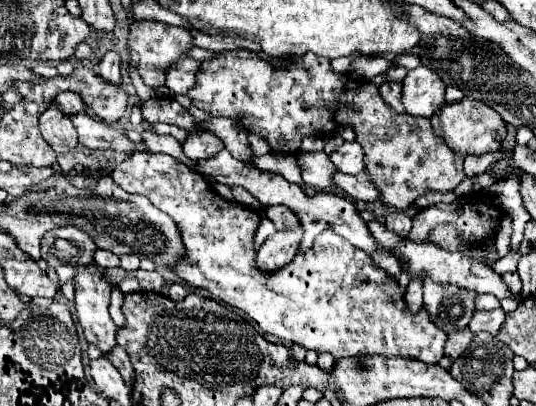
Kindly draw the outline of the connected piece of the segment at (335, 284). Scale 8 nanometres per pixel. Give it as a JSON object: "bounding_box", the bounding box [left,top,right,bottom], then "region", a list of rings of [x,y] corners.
{"bounding_box":[113,152,447,364],"region":[[[135,152],[129,154],[127,160],[123,160],[113,170],[113,180],[127,192],[139,192],[147,196],[179,226],[179,232],[187,246],[187,258],[175,268],[175,274],[187,284],[195,288],[207,288],[211,296],[227,302],[233,308],[239,308],[251,320],[255,320],[265,334],[277,336],[287,344],[301,344],[317,352],[331,352],[335,360],[365,354],[379,354],[387,358],[403,356],[431,364],[437,364],[441,360],[447,334],[429,320],[425,310],[421,310],[419,314],[411,314],[405,306],[403,290],[399,288],[397,280],[387,276],[387,272],[377,268],[363,250],[351,246],[347,240],[341,240],[335,232],[327,230],[319,234],[313,248],[297,254],[297,258],[293,258],[283,270],[277,270],[275,274],[261,274],[255,266],[253,248],[259,214],[241,204],[223,200],[199,172],[191,170],[169,154]]]}

